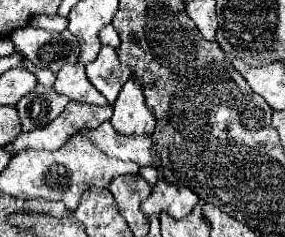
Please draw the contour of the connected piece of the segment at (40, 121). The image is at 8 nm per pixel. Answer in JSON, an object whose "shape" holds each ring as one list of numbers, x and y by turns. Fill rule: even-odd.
{"shape":[[36,85,36,89,24,95,16,105,16,111,22,119,22,131,34,131,46,127,66,109,68,103,70,99,58,95,54,89]]}

